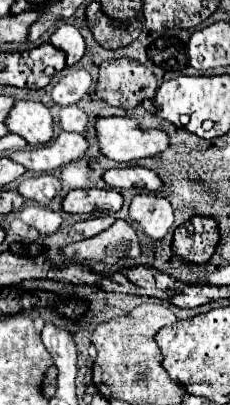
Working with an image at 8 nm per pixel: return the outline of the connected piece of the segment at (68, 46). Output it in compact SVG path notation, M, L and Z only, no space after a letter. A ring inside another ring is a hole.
M59 25L59 29L51 35L49 43L61 51L65 51L67 55L67 65L75 65L81 57L83 57L83 51L85 51L85 41L81 37L81 33L73 27L73 25Z

